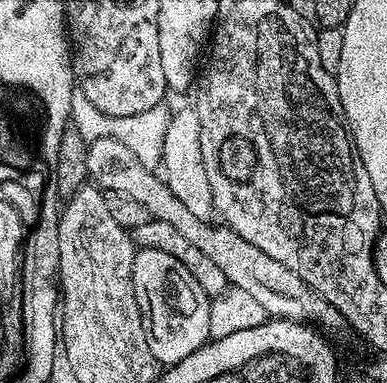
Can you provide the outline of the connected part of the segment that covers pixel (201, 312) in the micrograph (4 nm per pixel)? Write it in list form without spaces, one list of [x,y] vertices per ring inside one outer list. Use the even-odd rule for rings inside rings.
[[[141,248],[133,258],[133,289],[139,306],[139,314],[143,322],[143,330],[147,336],[147,346],[151,346],[151,354],[155,354],[158,365],[172,366],[183,358],[199,350],[210,339],[209,335],[209,301],[211,297],[199,286],[199,282],[171,254],[154,248]]]

